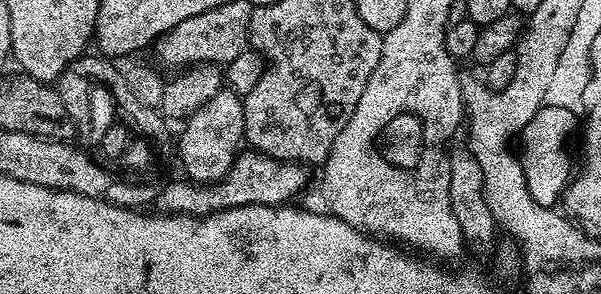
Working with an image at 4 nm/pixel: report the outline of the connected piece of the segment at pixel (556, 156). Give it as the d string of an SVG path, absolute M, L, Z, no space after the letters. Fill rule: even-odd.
M541 112L533 116L520 135L522 141L522 171L529 194L541 206L553 207L557 198L565 193L572 176L570 158L566 150L566 138L578 124L578 118L569 112Z

